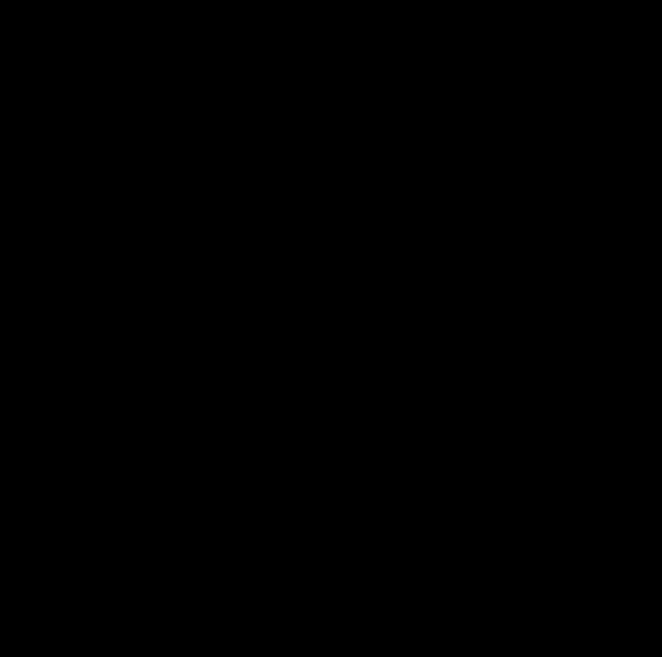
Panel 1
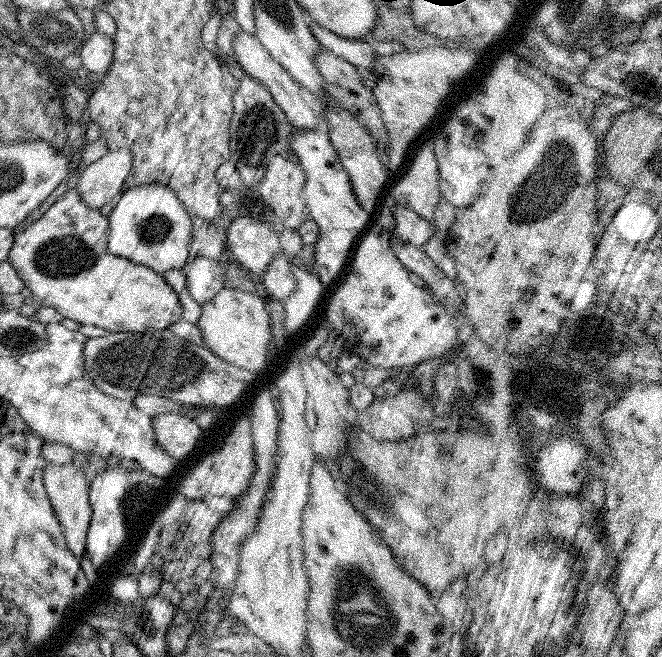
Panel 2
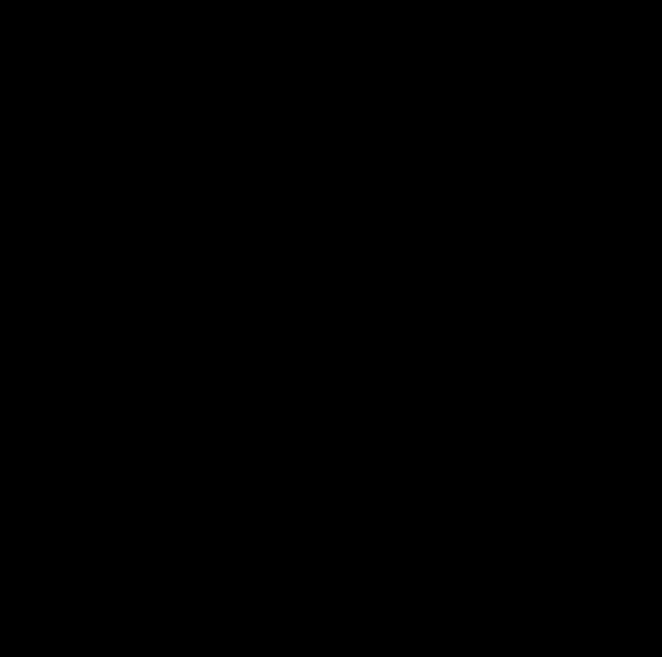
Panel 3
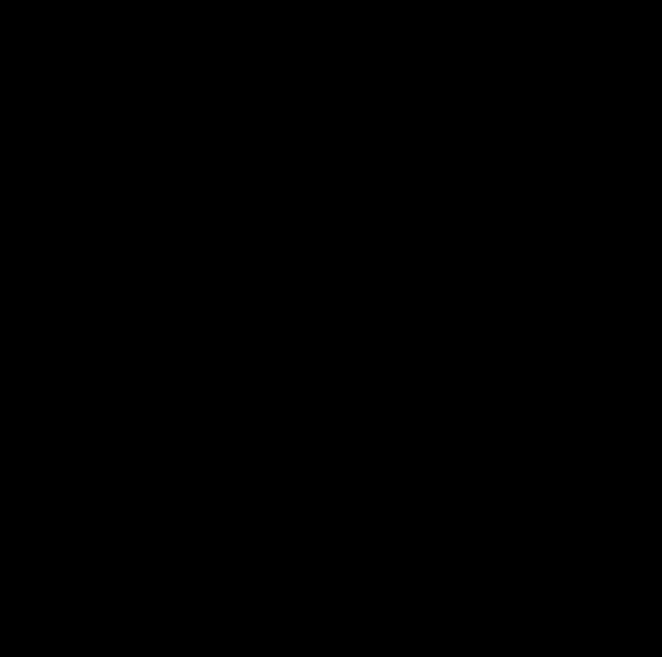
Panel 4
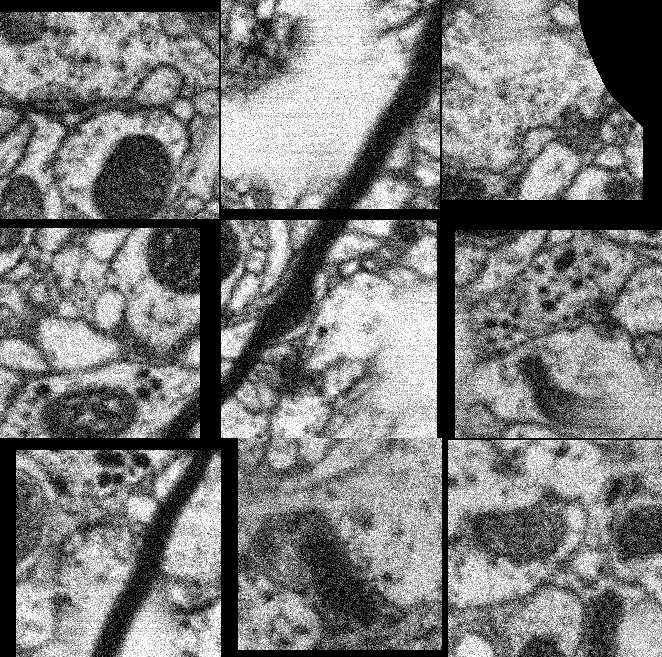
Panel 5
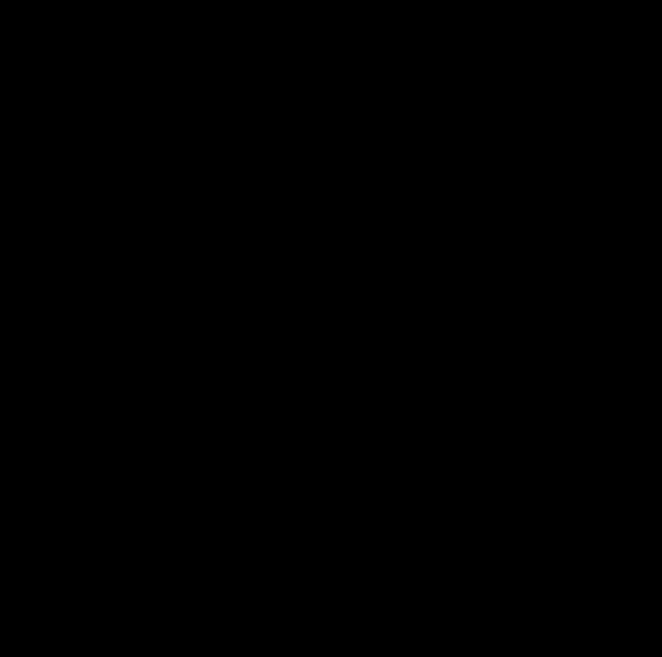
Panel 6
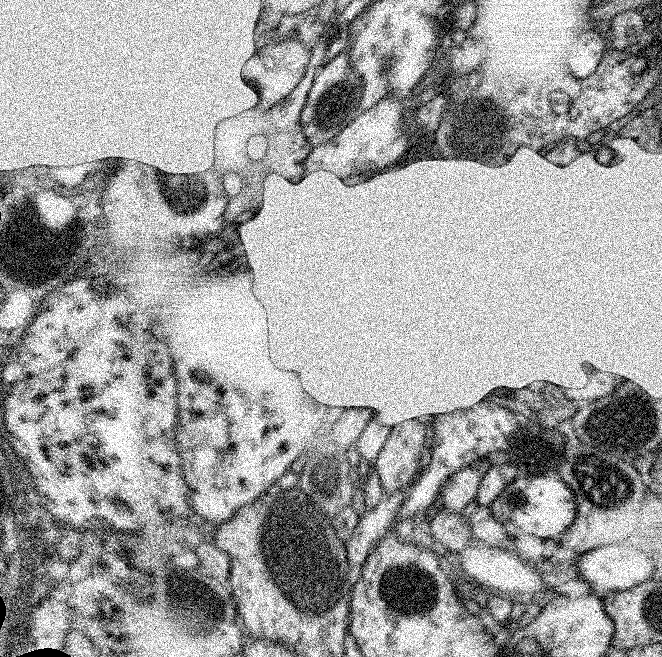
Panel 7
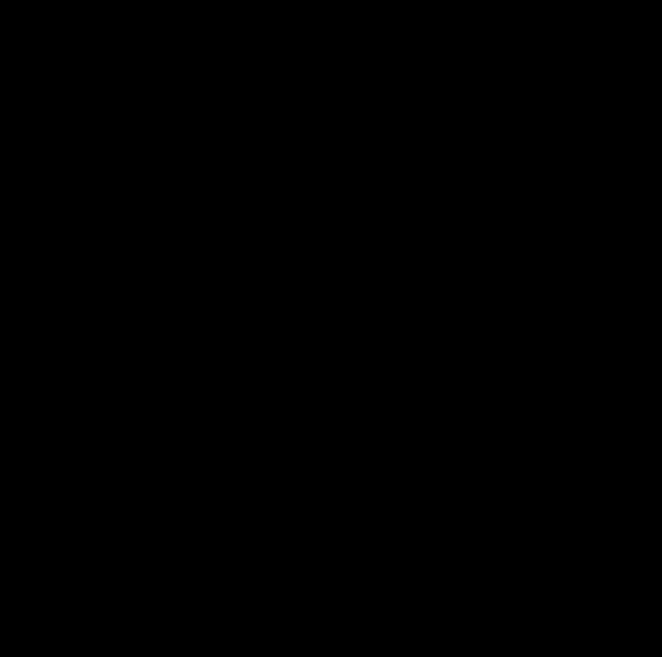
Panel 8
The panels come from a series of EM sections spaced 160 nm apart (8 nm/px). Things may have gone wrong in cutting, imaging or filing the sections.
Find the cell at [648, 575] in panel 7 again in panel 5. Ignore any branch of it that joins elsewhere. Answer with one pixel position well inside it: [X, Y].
[24, 211]

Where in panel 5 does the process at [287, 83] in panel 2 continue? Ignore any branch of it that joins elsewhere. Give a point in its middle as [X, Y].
[548, 177]

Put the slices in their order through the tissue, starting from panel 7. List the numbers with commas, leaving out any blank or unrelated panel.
7, 2, 5

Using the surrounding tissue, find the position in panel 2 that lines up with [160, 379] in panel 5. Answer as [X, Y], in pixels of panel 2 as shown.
[314, 489]

